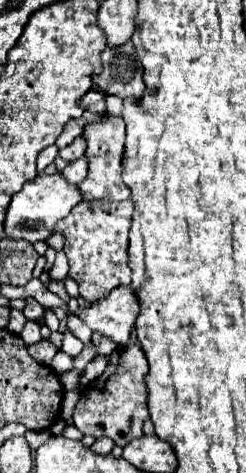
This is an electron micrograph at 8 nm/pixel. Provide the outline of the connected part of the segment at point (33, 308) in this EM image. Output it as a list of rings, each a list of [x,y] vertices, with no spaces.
[[[28,297],[28,299],[24,299],[24,301],[26,301],[26,307],[24,307],[26,319],[32,319],[32,321],[40,319],[42,313],[44,313],[44,307],[42,307],[34,297]]]

